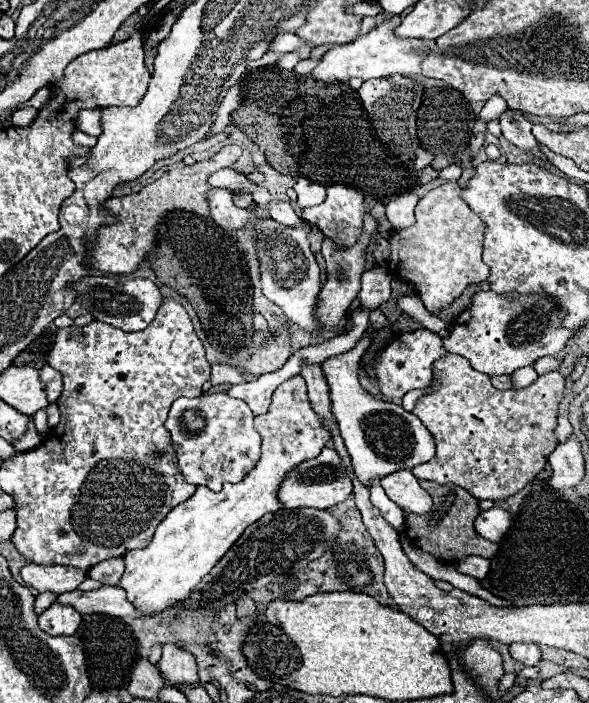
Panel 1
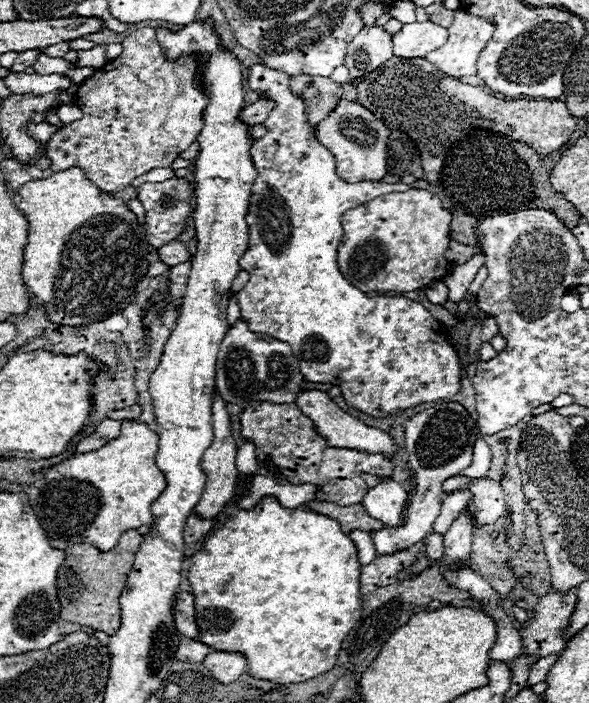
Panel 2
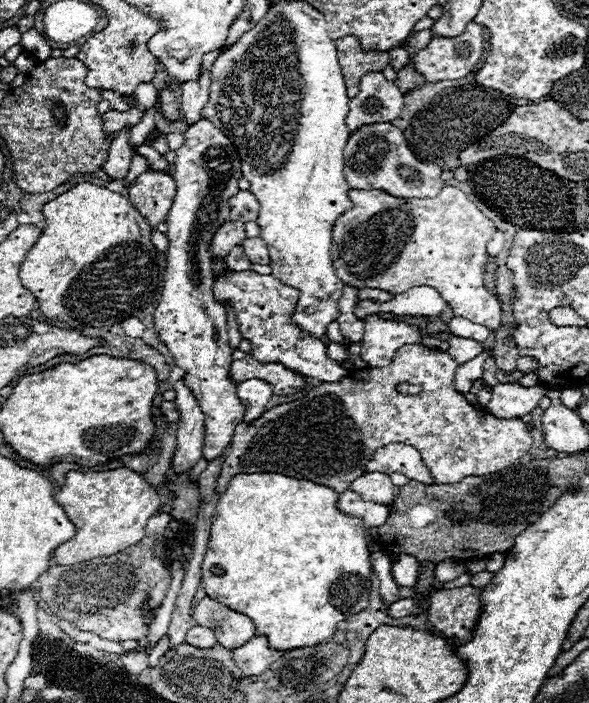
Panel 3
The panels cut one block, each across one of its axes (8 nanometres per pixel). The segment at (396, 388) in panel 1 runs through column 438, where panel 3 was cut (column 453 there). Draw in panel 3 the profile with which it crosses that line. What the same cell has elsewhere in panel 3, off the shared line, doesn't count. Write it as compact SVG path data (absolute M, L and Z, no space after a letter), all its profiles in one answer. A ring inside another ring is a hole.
M438 334L440 338L446 338L450 342L450 348L446 350L446 354L450 354L454 360L458 360L458 364L464 364L472 358L476 358L478 354L484 352L482 344L476 340L466 340L466 338L458 338L452 334Z

